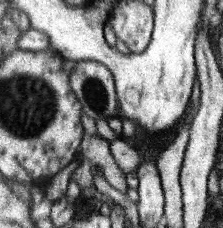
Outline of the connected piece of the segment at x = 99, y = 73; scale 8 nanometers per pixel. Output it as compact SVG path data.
M80 60L76 62L76 66L69 72L68 77L70 86L76 93L77 100L81 102L83 112L90 118L94 118L94 120L104 118L104 120L108 121L109 118L119 116L118 95L114 76L110 74L110 70L92 60Z

